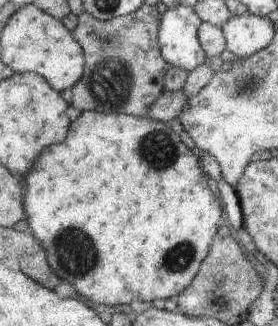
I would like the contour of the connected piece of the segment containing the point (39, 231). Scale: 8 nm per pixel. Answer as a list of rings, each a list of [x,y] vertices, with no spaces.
[[[81,111],[75,120],[71,121],[71,134],[65,142],[51,146],[45,150],[35,164],[35,174],[27,176],[23,206],[26,210],[28,231],[39,239],[47,249],[47,258],[55,272],[71,282],[71,286],[81,294],[79,298],[97,302],[108,307],[131,304],[131,302],[146,302],[151,304],[155,299],[165,300],[177,296],[193,280],[201,261],[207,256],[209,245],[217,237],[218,227],[221,224],[221,206],[215,197],[214,190],[207,185],[200,162],[179,139],[169,124],[155,122],[145,117],[135,117],[131,114],[97,114],[97,112]]]

